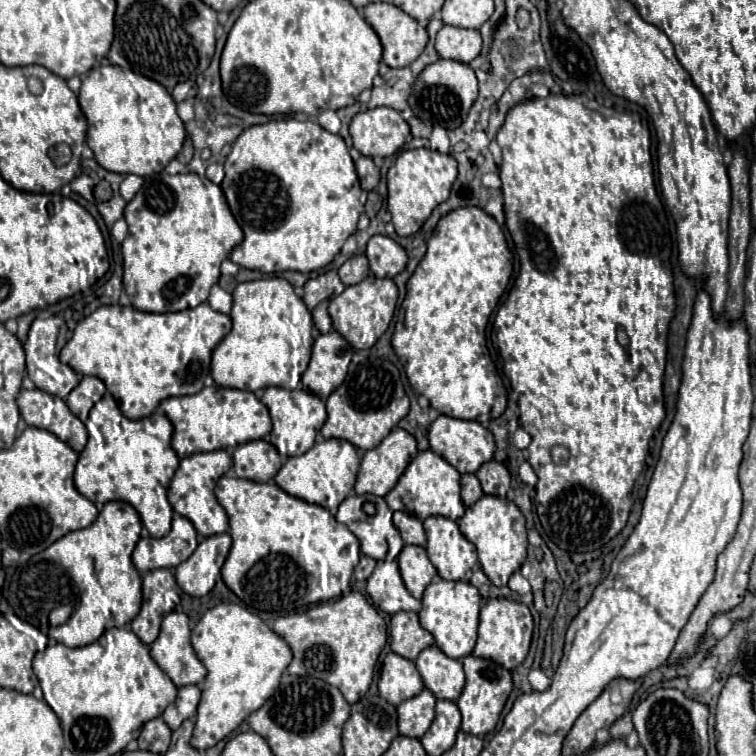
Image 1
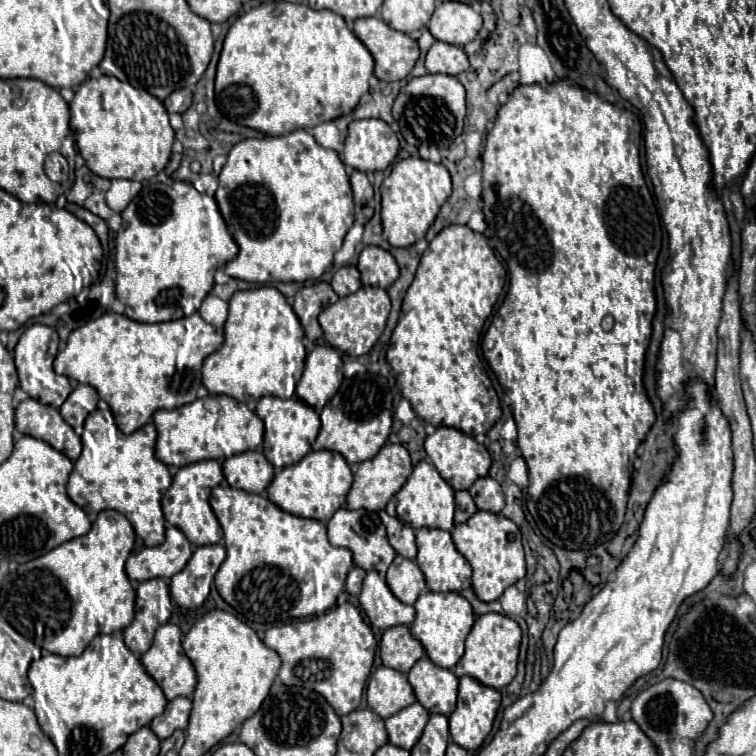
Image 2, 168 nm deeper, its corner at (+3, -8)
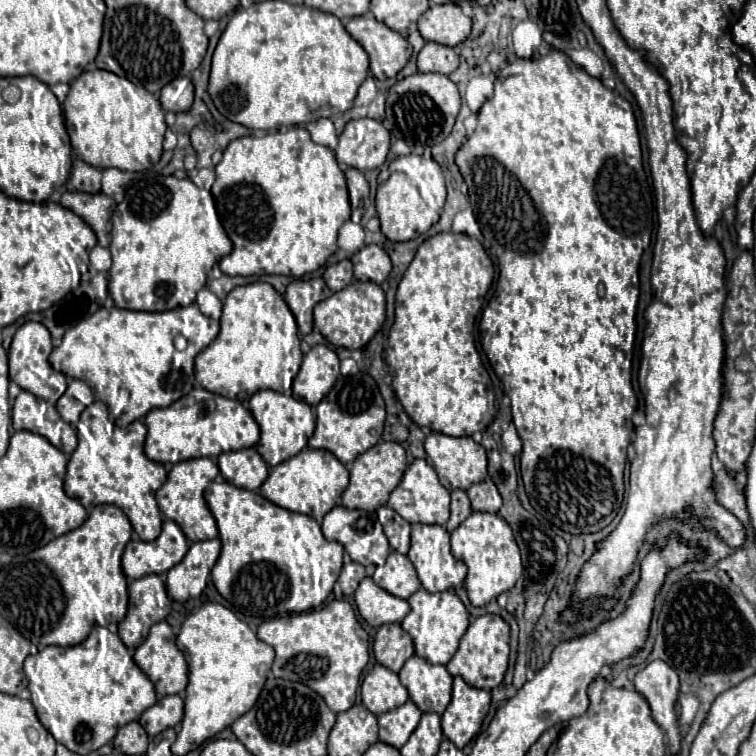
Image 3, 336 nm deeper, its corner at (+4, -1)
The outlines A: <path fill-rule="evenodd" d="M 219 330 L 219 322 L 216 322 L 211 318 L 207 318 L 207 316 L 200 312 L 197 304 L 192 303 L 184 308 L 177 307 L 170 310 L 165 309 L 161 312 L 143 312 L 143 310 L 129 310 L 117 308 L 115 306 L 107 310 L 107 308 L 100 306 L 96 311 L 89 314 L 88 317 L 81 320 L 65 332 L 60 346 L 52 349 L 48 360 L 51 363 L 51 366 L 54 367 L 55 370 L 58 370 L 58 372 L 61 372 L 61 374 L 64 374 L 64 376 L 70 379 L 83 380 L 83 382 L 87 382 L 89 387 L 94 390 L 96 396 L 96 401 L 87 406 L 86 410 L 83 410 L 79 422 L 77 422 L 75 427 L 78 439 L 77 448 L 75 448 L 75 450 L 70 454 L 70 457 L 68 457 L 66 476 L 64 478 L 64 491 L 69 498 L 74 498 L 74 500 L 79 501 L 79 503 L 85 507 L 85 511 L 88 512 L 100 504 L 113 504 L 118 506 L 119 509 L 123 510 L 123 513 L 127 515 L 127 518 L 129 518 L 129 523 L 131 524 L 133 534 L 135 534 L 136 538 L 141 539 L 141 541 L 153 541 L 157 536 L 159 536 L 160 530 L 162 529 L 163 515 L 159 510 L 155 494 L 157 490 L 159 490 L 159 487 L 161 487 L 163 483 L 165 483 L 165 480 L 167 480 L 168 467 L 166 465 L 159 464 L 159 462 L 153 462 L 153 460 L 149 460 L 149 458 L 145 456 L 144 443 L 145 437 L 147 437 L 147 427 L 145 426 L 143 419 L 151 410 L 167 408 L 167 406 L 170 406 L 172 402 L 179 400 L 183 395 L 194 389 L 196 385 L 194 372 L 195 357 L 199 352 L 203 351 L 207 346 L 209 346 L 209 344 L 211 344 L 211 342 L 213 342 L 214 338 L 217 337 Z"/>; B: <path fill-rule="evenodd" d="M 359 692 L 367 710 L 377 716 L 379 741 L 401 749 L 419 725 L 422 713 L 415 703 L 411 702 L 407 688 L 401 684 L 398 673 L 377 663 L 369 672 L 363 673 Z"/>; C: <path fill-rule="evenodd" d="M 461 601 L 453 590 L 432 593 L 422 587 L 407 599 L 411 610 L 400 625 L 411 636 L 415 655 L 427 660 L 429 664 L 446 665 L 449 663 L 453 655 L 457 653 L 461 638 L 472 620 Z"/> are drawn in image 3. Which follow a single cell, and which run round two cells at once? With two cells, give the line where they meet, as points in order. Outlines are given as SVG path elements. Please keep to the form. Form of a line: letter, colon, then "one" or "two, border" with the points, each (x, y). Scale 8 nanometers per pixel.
A: two, border (96, 399), (106, 406), (108, 418), (118, 427), (125, 427), (136, 419), (142, 420)
B: two, border (409, 699), (393, 708), (377, 716)
C: one

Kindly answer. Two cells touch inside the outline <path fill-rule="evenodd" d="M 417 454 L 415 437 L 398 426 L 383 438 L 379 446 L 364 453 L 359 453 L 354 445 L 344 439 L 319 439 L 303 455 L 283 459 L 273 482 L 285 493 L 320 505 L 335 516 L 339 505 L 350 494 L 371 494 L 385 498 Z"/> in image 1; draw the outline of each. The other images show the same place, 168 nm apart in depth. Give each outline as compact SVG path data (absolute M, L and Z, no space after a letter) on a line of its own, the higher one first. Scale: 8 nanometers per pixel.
M395 426L394 429L383 438L379 446L361 453L360 467L354 485L354 494L371 494L385 498L387 493L395 487L397 481L399 481L401 475L405 472L405 468L408 467L409 462L411 462L417 454L418 448L415 437L410 435L408 431L404 431L404 429Z
M335 438L319 439L303 455L283 459L282 467L275 474L273 482L285 493L307 503L320 505L335 516L343 500L354 494L360 458L361 453L349 441Z

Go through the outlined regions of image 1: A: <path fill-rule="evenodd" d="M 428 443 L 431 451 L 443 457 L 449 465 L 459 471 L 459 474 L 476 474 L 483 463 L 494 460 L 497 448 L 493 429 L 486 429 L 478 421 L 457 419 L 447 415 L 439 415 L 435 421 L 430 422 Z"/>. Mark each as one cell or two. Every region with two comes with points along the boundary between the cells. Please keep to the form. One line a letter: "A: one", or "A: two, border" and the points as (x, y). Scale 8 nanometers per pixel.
A: one

